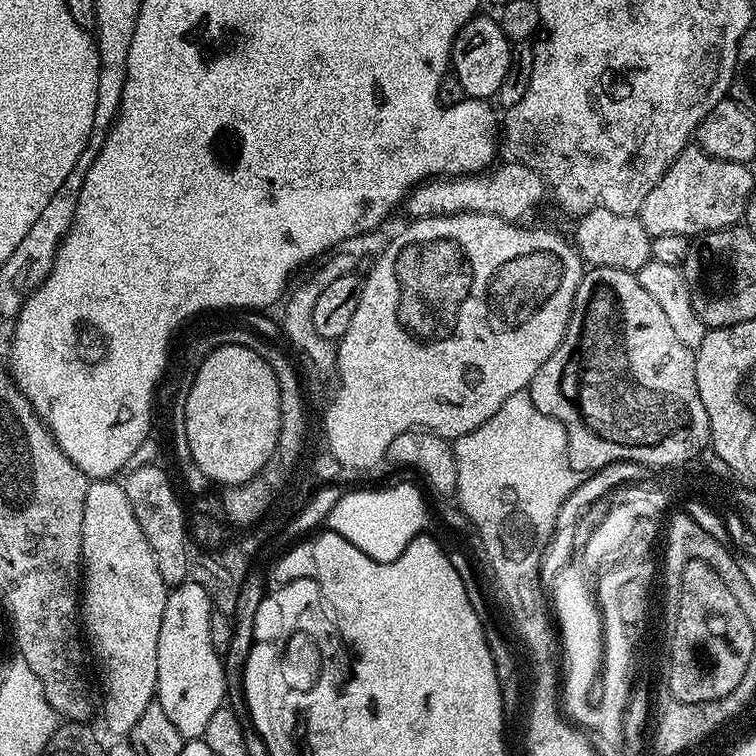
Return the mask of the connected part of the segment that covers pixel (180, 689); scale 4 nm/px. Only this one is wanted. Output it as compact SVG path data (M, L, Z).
M191 578L183 584L175 585L166 598L166 610L162 610L162 630L158 630L158 682L155 699L166 710L166 718L174 722L178 734L187 742L203 737L214 710L218 710L226 700L224 687L224 661L221 653L214 650L210 642L210 618L214 609L206 590Z

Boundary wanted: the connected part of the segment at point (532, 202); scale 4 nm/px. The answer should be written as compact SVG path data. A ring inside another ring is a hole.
M519 162L497 163L491 170L475 176L432 178L419 185L406 197L409 217L449 216L455 212L481 212L503 220L524 222L546 196L546 185L533 168ZM500 164L500 165L499 165Z

